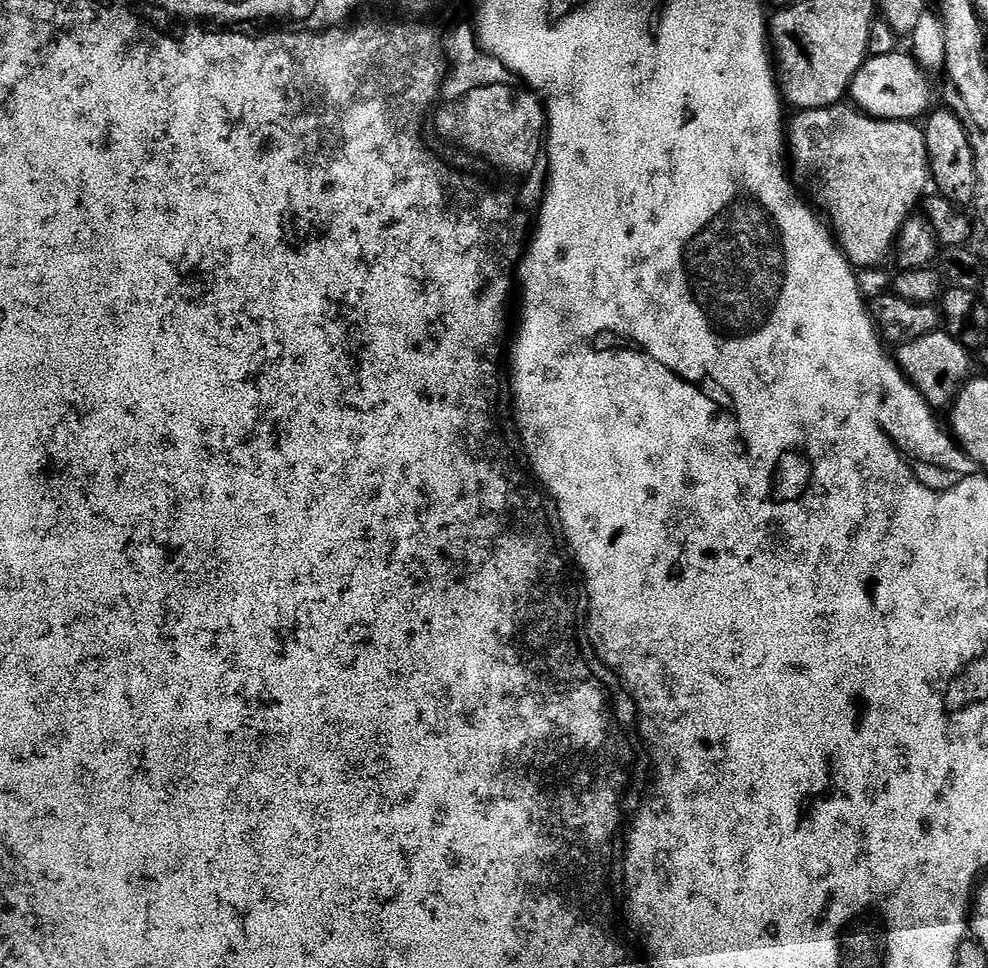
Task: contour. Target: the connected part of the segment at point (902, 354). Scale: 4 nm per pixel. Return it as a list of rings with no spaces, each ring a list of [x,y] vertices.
[[[947,330],[926,334],[926,338],[901,344],[894,352],[898,367],[934,410],[951,409],[960,389],[968,383],[970,379],[968,371],[972,368],[972,360],[968,356],[971,356],[969,349],[961,346]]]

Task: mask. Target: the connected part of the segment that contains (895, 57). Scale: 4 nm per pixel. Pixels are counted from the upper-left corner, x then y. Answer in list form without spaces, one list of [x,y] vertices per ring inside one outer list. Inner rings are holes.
[[[897,50],[881,56],[869,56],[852,80],[851,103],[867,116],[873,116],[876,120],[916,122],[921,119],[920,115],[923,117],[933,107],[929,73],[920,67],[915,55],[905,52]]]

